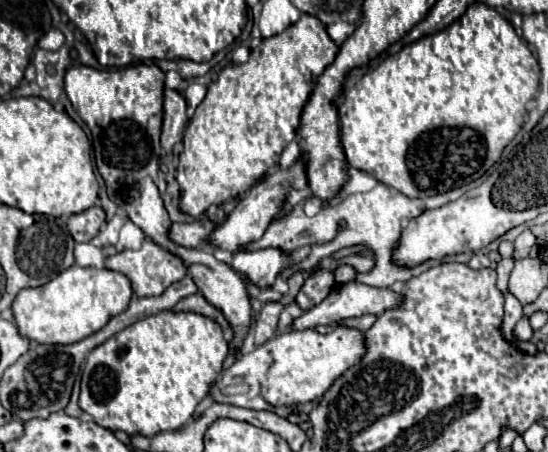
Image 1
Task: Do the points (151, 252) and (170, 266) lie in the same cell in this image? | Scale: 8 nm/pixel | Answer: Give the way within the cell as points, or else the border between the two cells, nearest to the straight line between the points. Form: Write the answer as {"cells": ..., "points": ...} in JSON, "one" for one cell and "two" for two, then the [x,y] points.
{"cells":"one","points":[[164,257]]}

